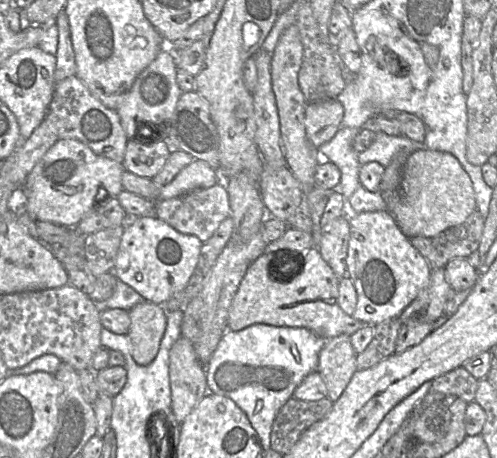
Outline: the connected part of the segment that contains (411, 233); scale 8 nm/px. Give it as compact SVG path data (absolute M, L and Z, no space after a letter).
M428 148L408 156L401 185L391 194L387 205L387 210L408 238L435 237L462 224L477 209L472 180L459 160L449 152Z

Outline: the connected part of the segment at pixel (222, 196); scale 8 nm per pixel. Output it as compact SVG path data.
M219 181L209 188L195 189L179 197L156 202L155 216L180 233L194 235L205 243L223 220L230 216L230 204L225 183Z

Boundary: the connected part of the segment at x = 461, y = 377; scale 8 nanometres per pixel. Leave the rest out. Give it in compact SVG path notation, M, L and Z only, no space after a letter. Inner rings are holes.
M458 367L432 380L429 391L461 398L467 404L474 401L478 380L464 367Z

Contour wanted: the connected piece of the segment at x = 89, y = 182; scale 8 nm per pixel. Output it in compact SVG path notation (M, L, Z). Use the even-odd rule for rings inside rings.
M74 139L58 140L39 162L32 168L25 179L23 190L27 196L27 214L36 221L51 222L65 227L75 227L80 220L95 206L99 190L104 190L111 198L122 192L122 163L95 154L88 146ZM67 188L75 188L74 194L67 194Z

